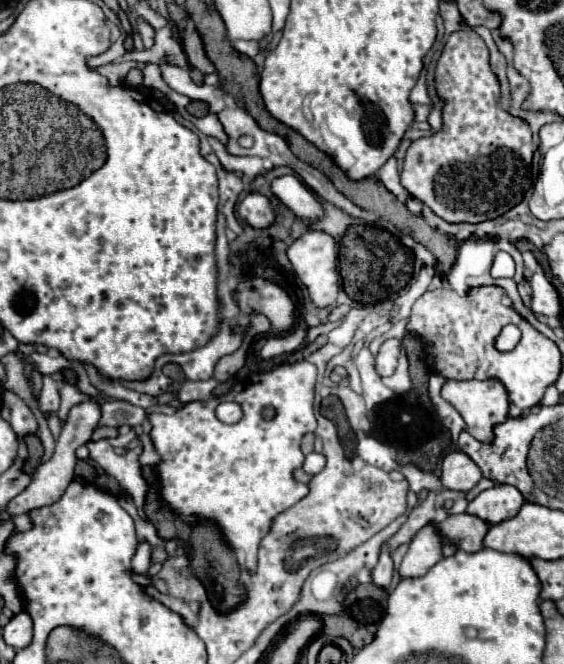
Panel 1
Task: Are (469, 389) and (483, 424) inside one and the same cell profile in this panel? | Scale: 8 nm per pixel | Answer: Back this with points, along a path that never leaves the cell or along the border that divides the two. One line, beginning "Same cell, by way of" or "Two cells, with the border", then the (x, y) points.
Same cell, by way of (479, 407)

